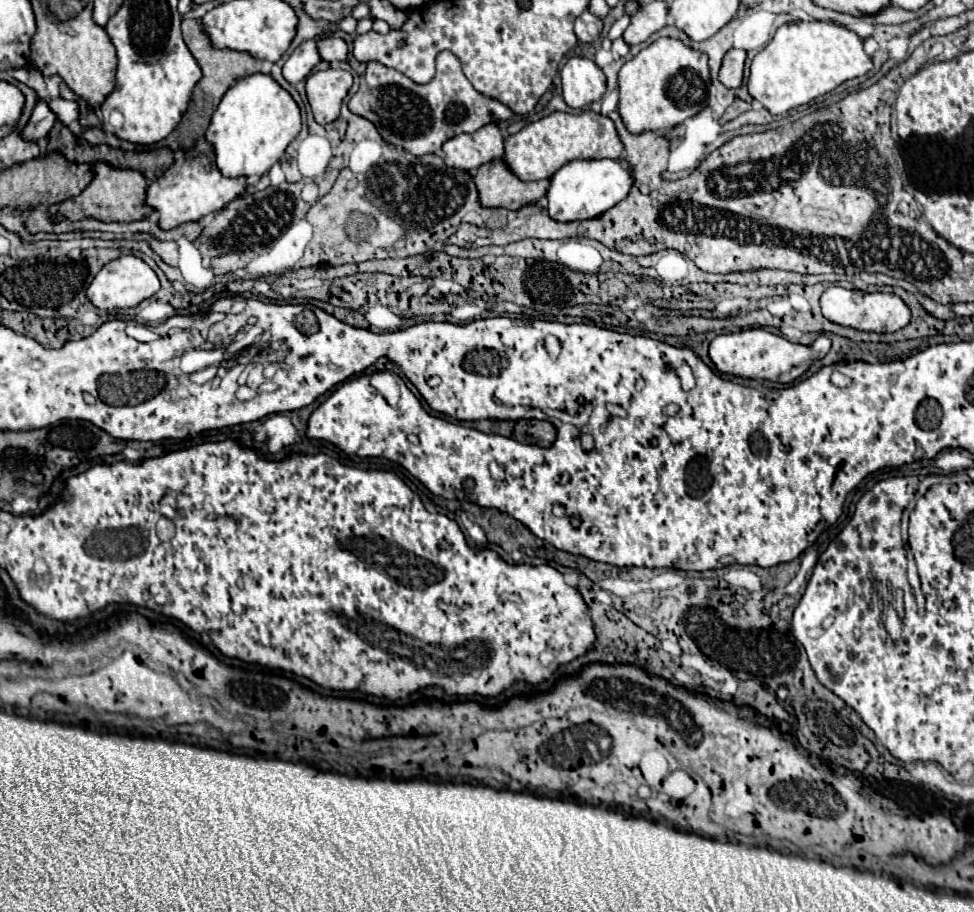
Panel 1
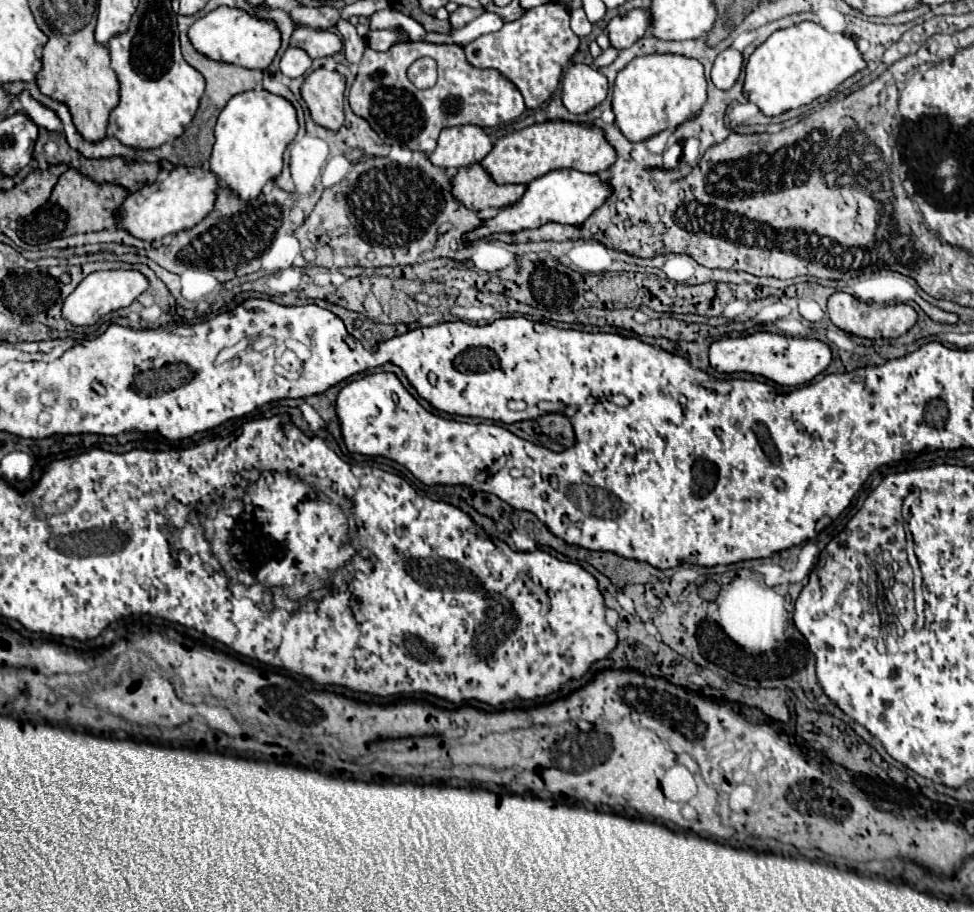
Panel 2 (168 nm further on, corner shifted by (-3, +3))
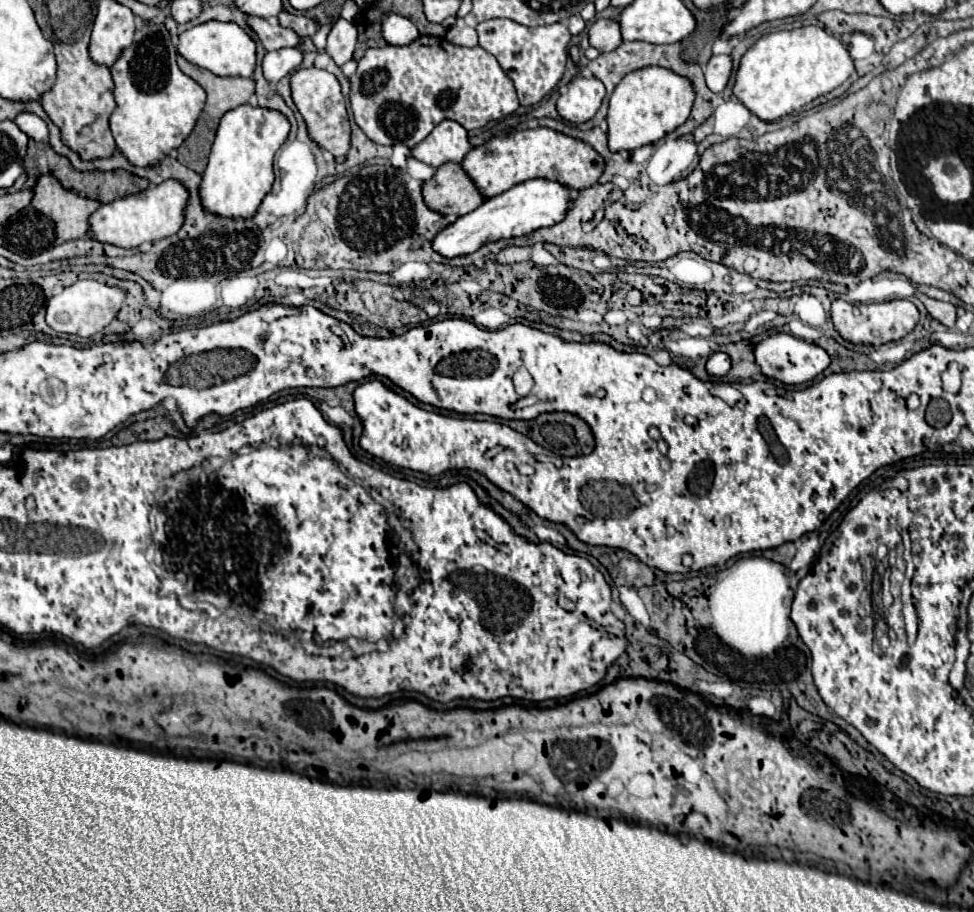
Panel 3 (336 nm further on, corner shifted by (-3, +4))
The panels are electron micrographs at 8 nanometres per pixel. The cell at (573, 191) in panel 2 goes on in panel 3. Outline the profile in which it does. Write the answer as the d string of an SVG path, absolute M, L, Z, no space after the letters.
M533 178L533 180L521 182L511 190L489 198L477 210L449 224L443 232L437 234L437 238L433 240L433 248L445 258L455 258L455 256L471 254L479 250L483 244L495 242L499 238L525 236L537 228L555 226L561 220L565 220L571 208L571 194L573 190L569 186L555 180L547 180L547 178Z

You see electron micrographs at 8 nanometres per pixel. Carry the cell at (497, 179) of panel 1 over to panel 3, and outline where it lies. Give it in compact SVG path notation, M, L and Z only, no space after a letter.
M445 164L437 168L437 174L423 184L423 194L425 202L445 216L469 214L485 202L485 196L461 164Z

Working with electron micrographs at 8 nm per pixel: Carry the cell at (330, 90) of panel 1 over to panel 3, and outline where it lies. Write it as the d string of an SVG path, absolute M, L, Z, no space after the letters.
M299 68L291 76L291 92L293 92L293 102L299 108L299 112L305 118L309 136L333 158L343 160L347 150L349 150L349 118L347 118L347 108L345 108L345 98L341 94L341 84L339 80L319 68Z

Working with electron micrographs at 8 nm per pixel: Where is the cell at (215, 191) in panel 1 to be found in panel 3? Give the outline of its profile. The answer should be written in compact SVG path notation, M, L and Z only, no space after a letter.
M165 180L161 184L151 184L147 190L117 198L109 204L101 204L99 210L91 216L91 232L99 242L137 248L145 242L155 242L167 236L173 236L181 230L185 222L185 208L189 204L189 190L179 180Z

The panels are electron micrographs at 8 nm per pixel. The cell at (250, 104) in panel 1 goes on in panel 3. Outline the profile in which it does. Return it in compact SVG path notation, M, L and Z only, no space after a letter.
M251 104L229 110L219 122L209 162L203 172L201 200L205 202L205 210L213 210L213 214L227 218L251 218L275 182L273 156L287 140L289 130L291 124L279 110Z

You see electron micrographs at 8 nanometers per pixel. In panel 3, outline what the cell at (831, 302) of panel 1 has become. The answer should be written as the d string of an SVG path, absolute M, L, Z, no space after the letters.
M837 298L831 304L831 320L835 330L853 344L885 344L907 336L919 320L919 310L909 300L891 300L883 304L851 304L843 298Z

